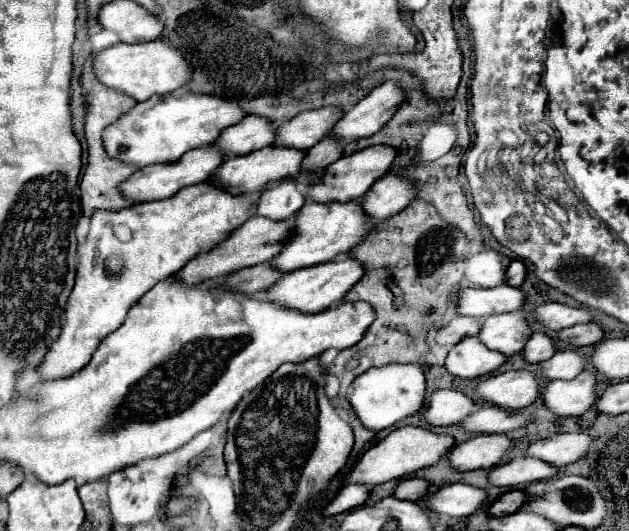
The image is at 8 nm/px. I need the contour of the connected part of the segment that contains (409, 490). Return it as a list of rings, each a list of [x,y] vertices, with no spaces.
[[[410,478],[410,480],[404,480],[404,482],[400,482],[396,486],[394,496],[402,498],[402,500],[416,502],[416,500],[420,500],[420,498],[424,498],[428,494],[428,486],[430,484],[426,480],[422,480],[422,478]]]

